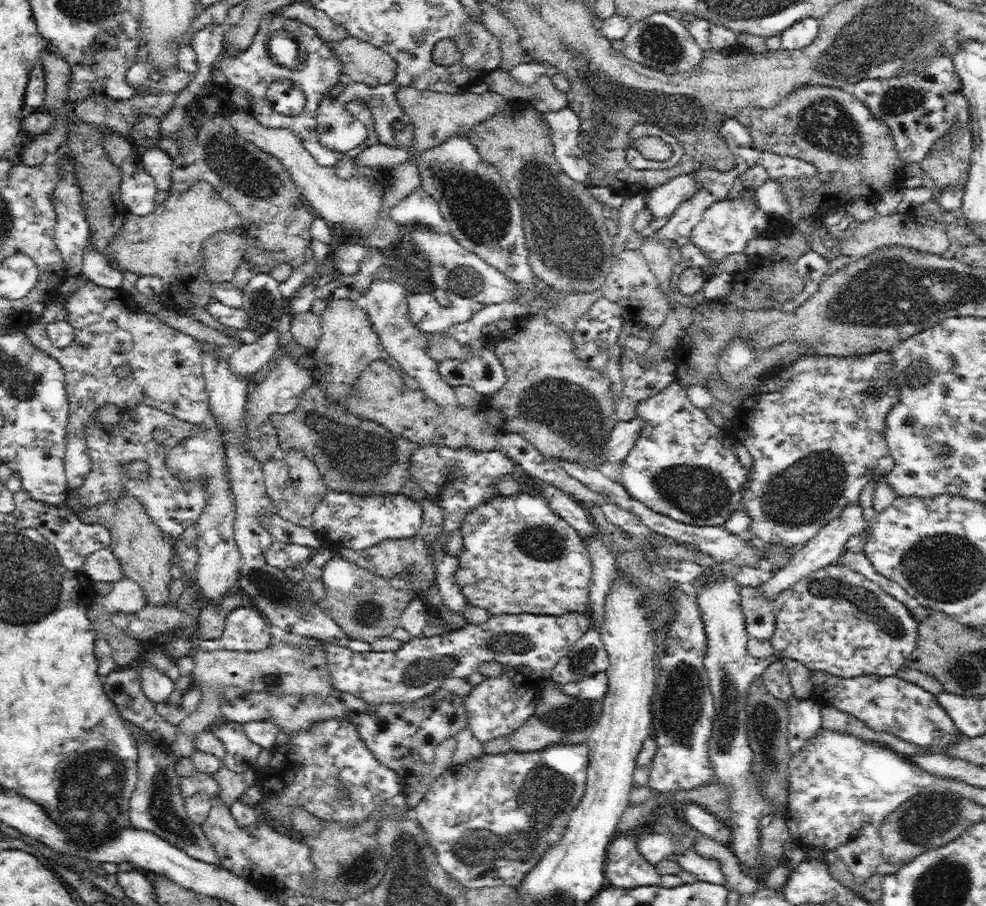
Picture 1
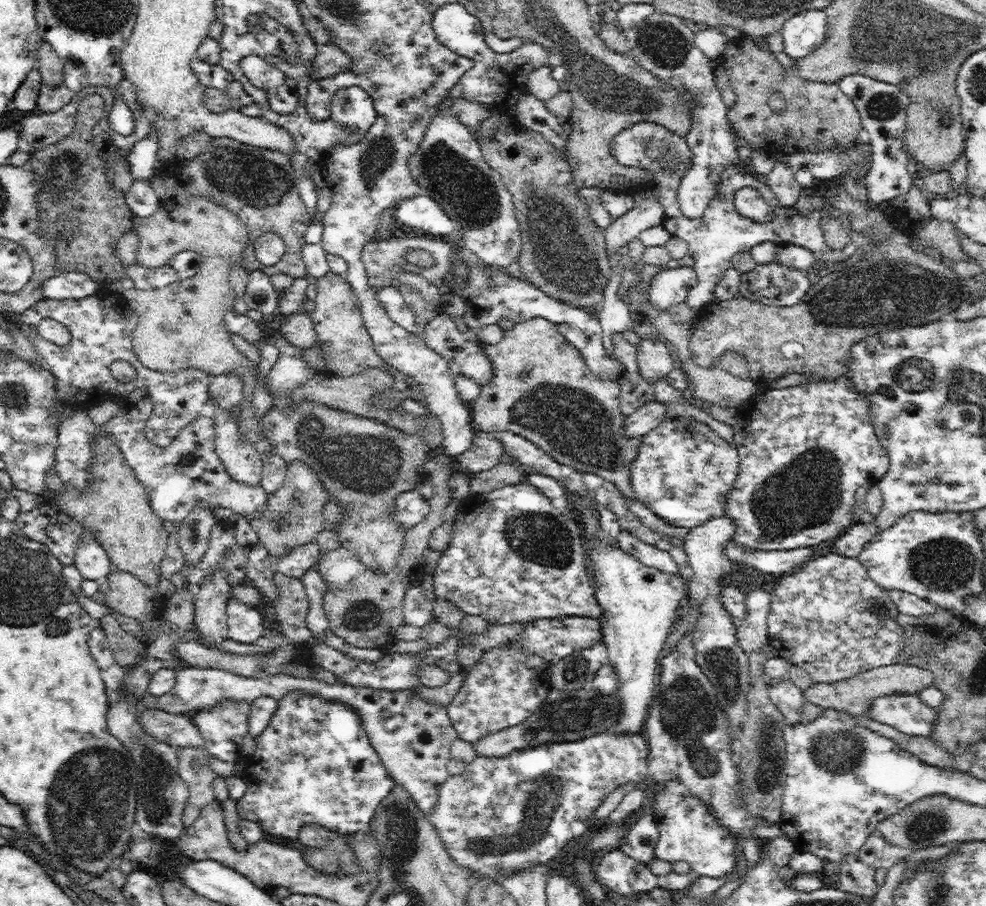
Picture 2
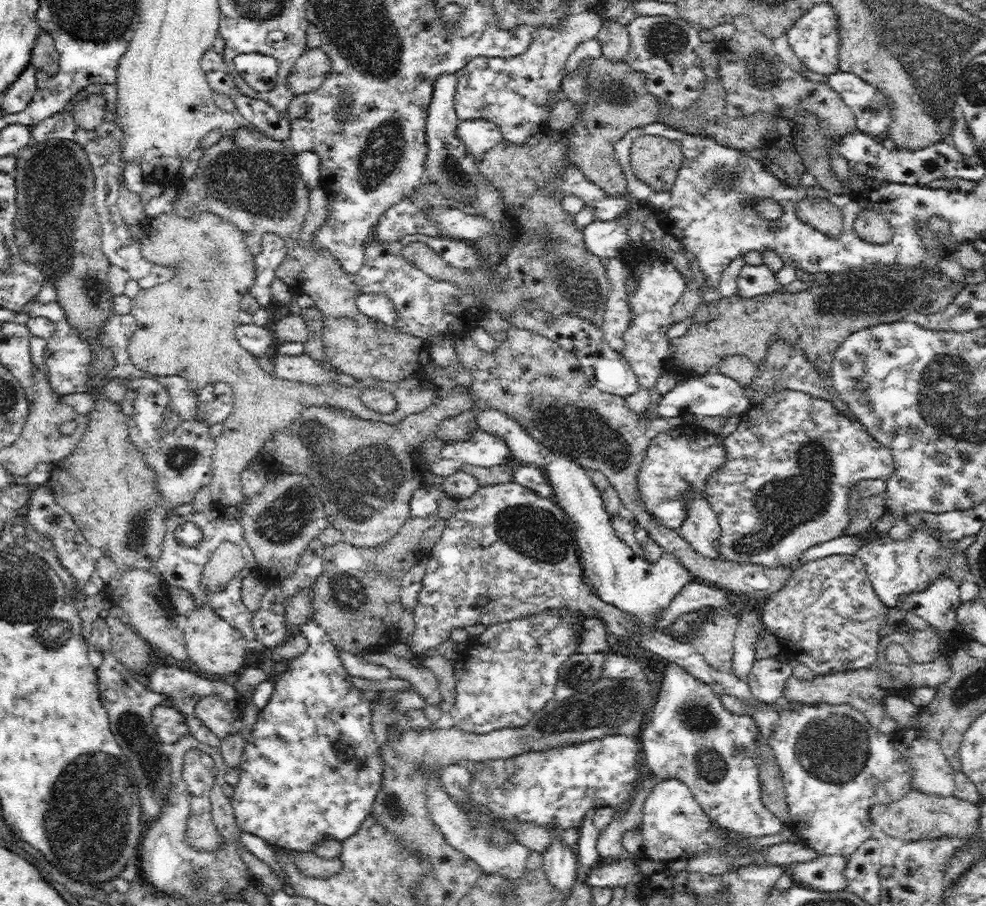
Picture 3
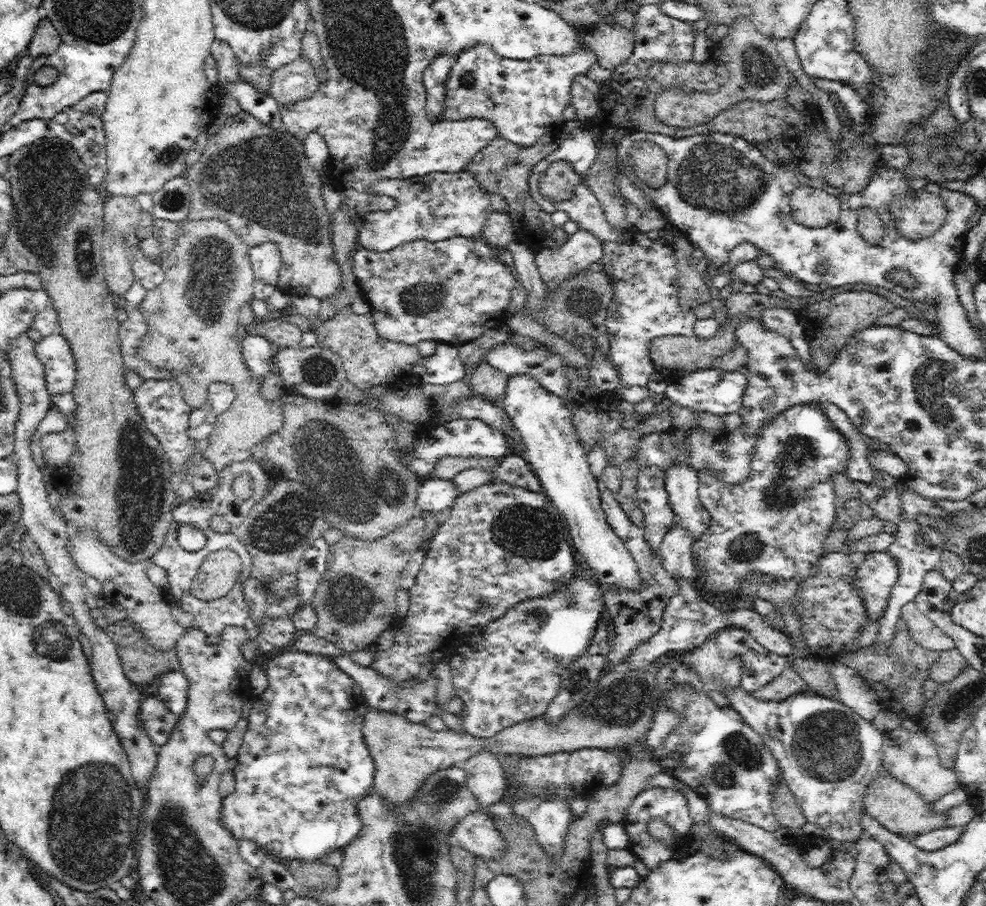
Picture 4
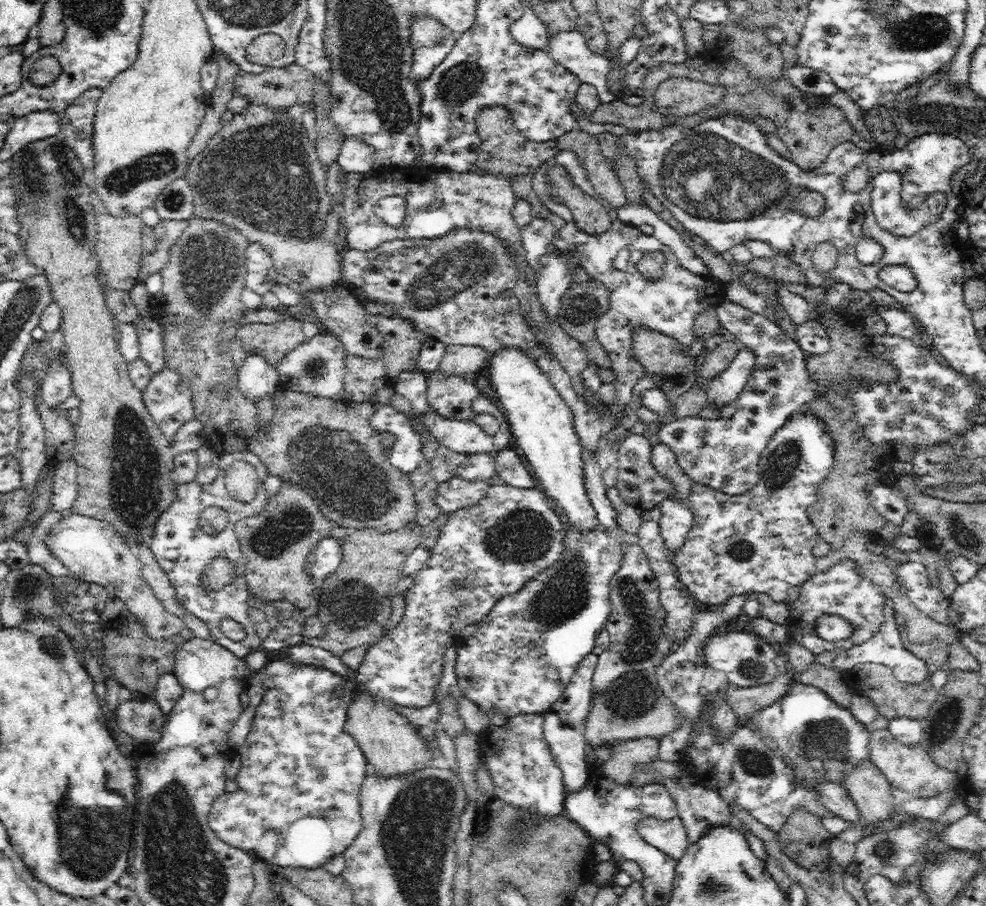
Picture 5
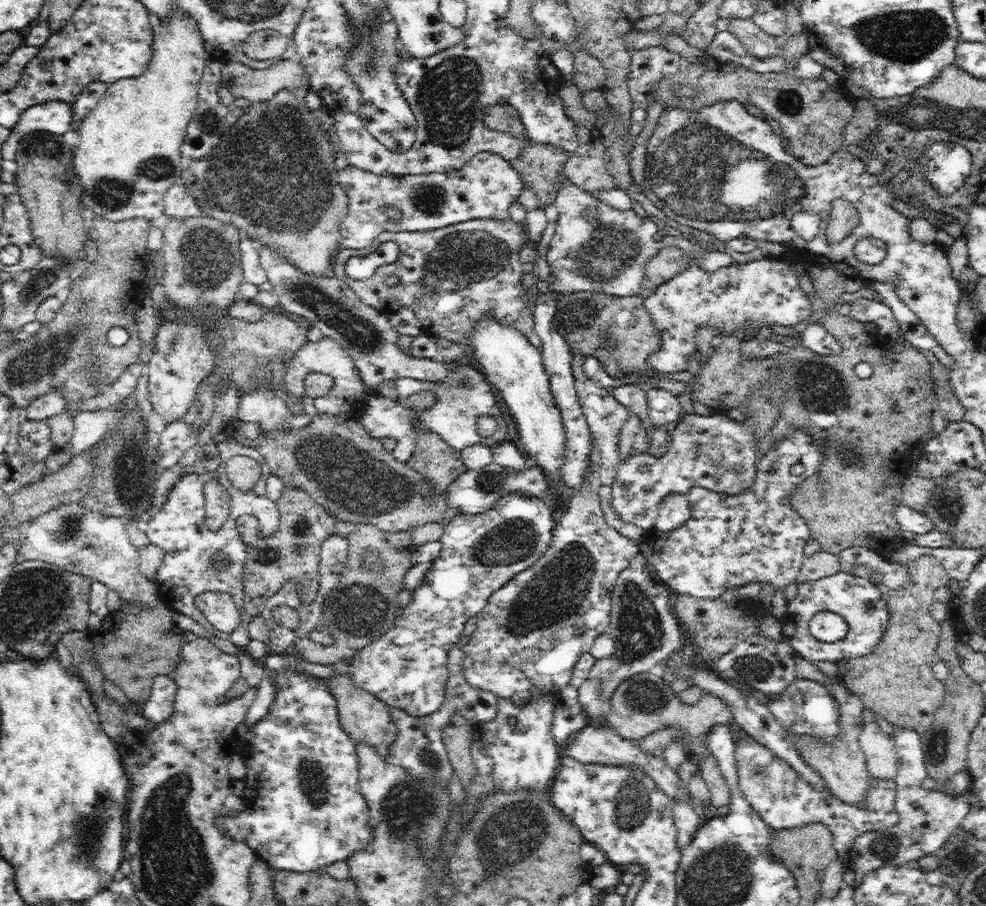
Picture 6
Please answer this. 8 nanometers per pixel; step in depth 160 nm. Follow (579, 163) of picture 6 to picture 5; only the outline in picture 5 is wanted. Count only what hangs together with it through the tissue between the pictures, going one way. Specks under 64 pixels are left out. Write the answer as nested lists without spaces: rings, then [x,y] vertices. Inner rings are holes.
[[[572,129],[556,139],[561,150],[572,150],[584,165],[588,181],[612,206],[622,208],[628,199],[613,167],[602,156],[598,139],[590,133]]]

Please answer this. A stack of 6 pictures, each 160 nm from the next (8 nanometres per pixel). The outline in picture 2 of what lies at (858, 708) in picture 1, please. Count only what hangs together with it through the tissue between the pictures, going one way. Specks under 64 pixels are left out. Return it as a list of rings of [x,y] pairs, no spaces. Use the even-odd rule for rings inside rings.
[[[892,693],[875,698],[869,717],[910,736],[928,737],[937,723],[936,709],[924,704],[918,693]]]

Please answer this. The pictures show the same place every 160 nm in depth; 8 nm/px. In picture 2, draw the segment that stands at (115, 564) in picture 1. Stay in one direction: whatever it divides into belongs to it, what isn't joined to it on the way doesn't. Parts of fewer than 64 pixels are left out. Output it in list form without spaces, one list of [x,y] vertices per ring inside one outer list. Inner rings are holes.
[[[80,538],[73,564],[84,579],[95,581],[108,579],[112,573],[110,563],[107,552],[94,539]]]

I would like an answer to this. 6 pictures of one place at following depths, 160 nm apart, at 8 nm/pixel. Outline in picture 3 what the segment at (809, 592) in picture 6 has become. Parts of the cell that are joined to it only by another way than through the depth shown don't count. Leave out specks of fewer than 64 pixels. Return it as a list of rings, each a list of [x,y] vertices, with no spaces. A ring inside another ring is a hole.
[[[914,529],[905,541],[894,541],[888,534],[875,535],[875,539],[860,545],[856,555],[865,563],[868,579],[874,587],[874,592],[887,607],[896,607],[898,596],[908,592],[925,590],[930,582],[945,576],[960,583],[969,571],[966,553],[954,549],[955,542],[942,545],[940,539],[930,533]]]

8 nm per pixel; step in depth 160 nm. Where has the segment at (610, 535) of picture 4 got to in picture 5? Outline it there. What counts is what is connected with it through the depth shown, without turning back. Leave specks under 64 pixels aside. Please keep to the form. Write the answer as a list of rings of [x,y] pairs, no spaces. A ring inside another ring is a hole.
[[[499,349],[490,359],[492,387],[498,393],[502,410],[506,411],[511,433],[526,458],[525,463],[544,487],[546,496],[562,508],[571,525],[579,526],[584,532],[594,530],[600,522],[585,490],[583,446],[578,443],[570,408],[554,389],[548,374],[527,351]]]

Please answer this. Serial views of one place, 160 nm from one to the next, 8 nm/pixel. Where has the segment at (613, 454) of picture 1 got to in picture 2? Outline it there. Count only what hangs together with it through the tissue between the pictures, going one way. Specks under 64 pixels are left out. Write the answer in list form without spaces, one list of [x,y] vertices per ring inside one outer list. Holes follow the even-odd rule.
[[[654,400],[649,404],[644,404],[636,412],[626,415],[625,433],[627,436],[644,436],[660,422],[667,418],[666,405]]]

